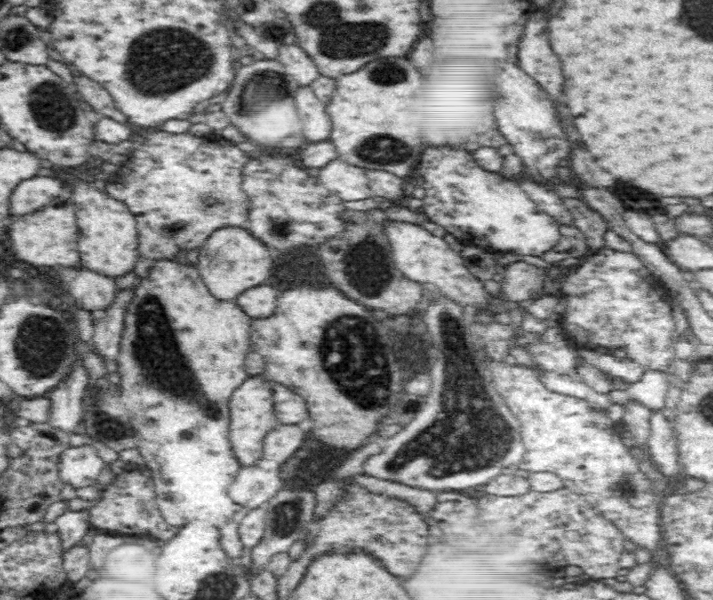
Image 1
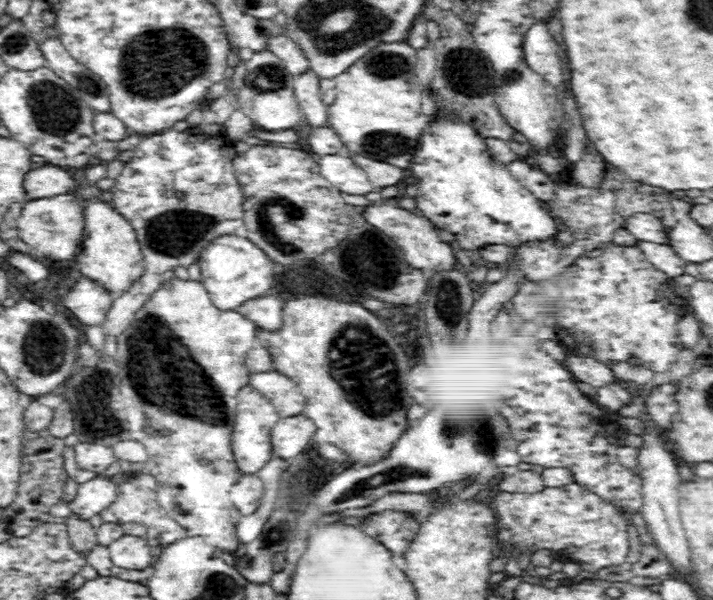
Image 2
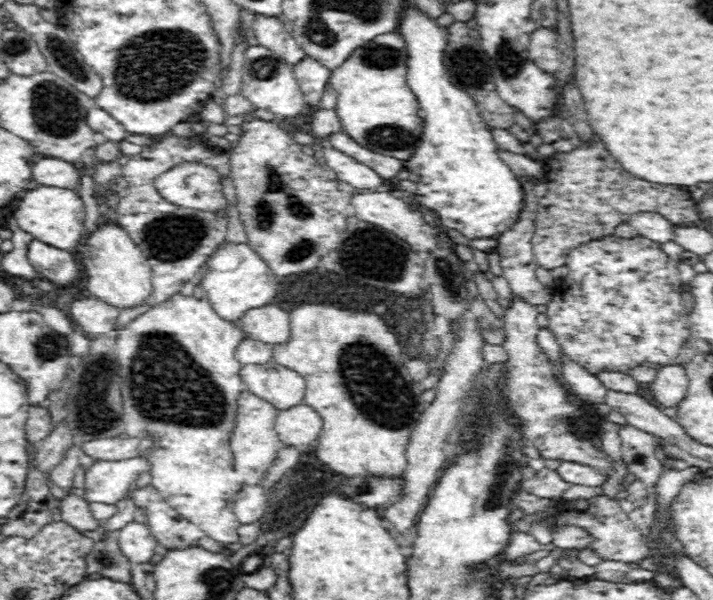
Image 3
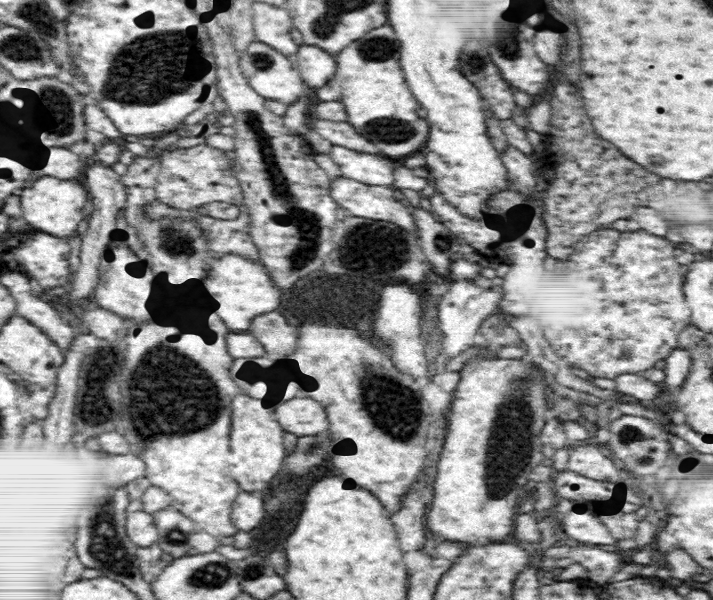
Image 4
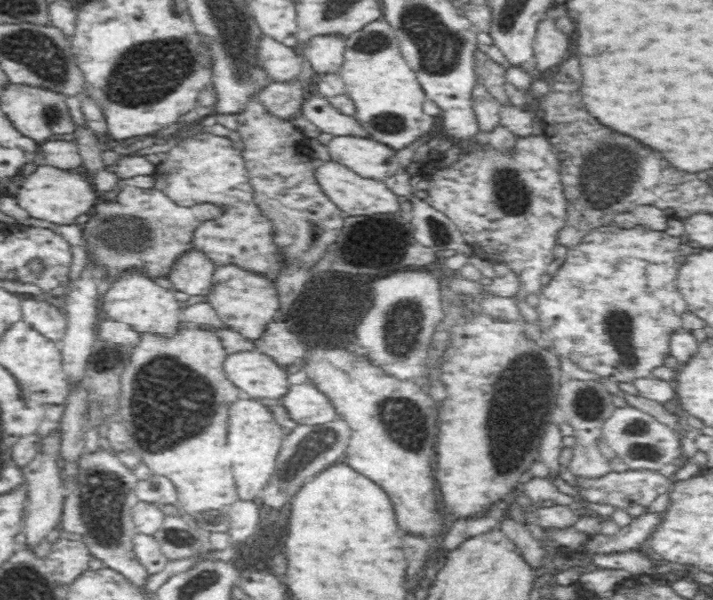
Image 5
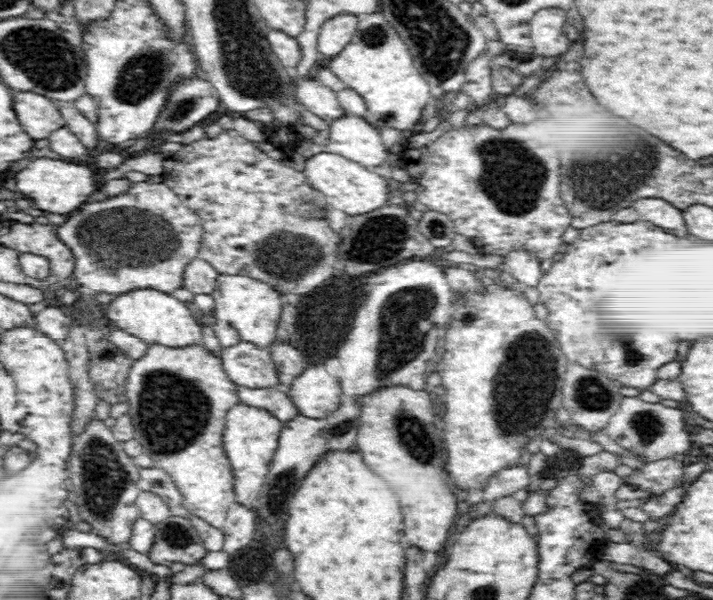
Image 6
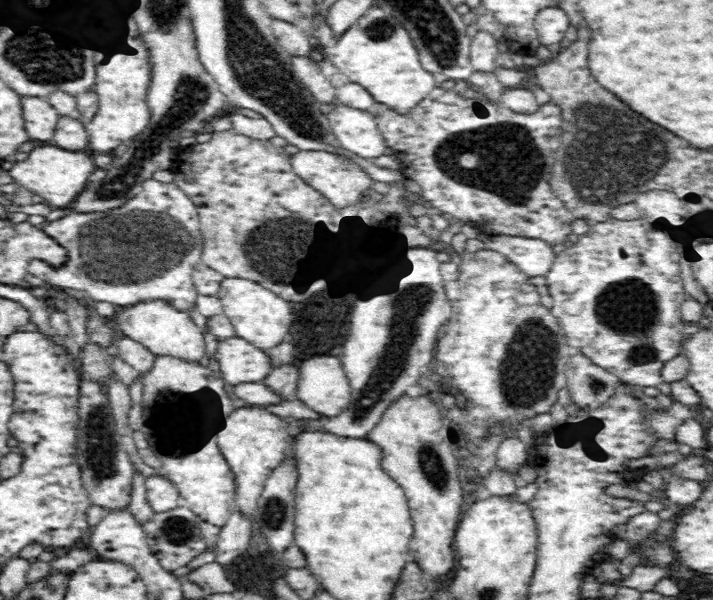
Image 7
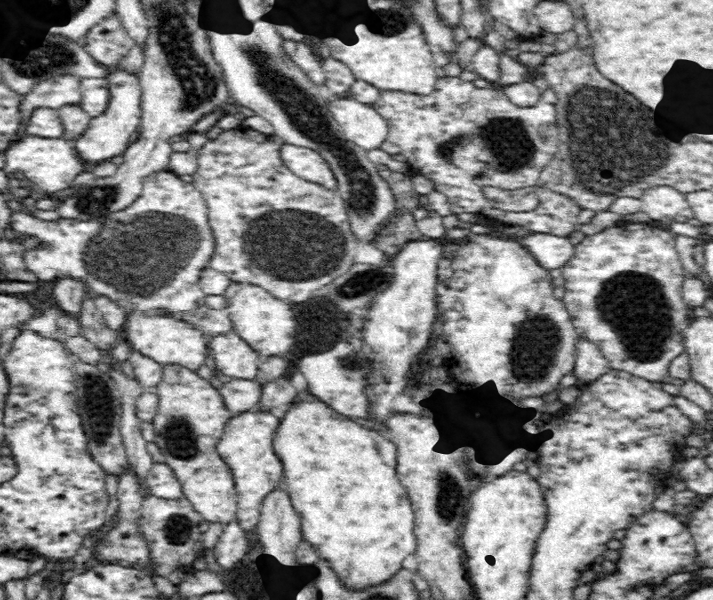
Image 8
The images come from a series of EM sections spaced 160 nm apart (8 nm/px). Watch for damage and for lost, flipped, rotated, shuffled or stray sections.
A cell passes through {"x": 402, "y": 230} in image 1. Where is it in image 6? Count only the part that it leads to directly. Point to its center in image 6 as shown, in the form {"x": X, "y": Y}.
{"x": 345, "y": 186}

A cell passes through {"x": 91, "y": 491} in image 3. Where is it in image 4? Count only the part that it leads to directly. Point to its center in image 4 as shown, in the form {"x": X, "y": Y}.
{"x": 117, "y": 469}

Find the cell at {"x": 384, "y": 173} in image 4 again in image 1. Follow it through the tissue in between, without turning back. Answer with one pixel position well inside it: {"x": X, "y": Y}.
{"x": 347, "y": 182}

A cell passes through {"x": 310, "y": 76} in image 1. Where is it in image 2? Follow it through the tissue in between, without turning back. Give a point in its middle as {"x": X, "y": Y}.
{"x": 281, "y": 46}

